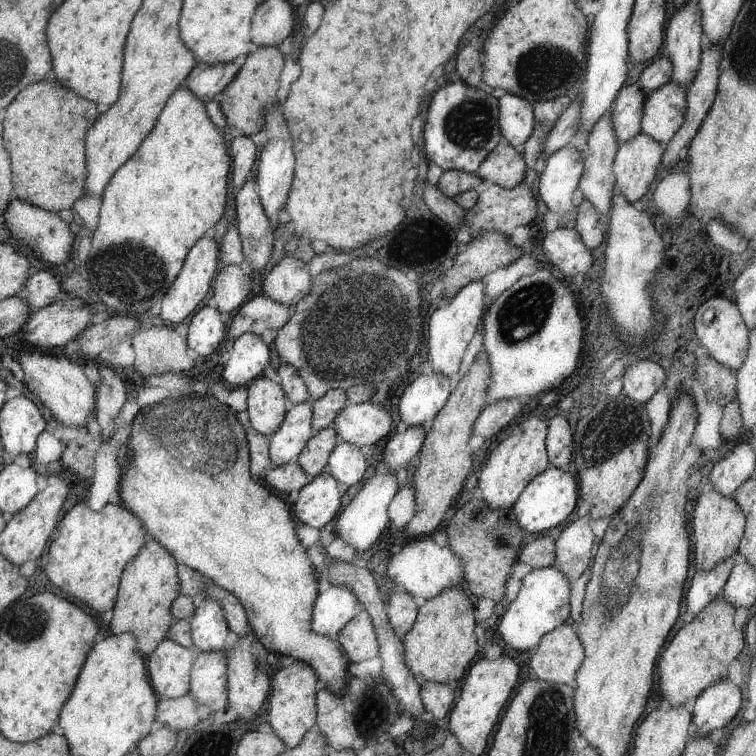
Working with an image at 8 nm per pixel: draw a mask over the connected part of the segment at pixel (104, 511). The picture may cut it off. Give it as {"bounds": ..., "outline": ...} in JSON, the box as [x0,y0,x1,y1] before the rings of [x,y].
{"bounds":[42,503,149,612],"outline":[[[78,503],[62,521],[56,536],[52,539],[51,548],[48,549],[48,560],[42,563],[43,567],[48,570],[50,580],[56,586],[55,591],[64,592],[70,596],[76,596],[85,602],[84,604],[94,609],[94,612],[112,610],[119,591],[119,584],[124,567],[139,554],[140,549],[149,539],[148,530],[144,522],[136,516],[128,507],[122,504],[108,503],[99,511],[92,511],[86,503]]]}

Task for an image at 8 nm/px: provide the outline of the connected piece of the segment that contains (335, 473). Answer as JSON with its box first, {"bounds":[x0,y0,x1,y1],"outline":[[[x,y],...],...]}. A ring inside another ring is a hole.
{"bounds":[326,440,368,488],"outline":[[[340,440],[326,466],[326,470],[346,488],[360,482],[362,476],[366,474],[366,468],[368,468],[368,462],[360,452],[360,448]]]}

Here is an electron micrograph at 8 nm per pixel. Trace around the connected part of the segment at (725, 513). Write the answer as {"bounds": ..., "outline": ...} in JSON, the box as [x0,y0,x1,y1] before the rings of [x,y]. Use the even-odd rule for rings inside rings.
{"bounds":[692,485,745,573],"outline":[[[708,485],[699,496],[692,515],[692,540],[695,542],[694,568],[708,573],[719,562],[738,554],[745,533],[745,516],[734,498],[718,494]]]}

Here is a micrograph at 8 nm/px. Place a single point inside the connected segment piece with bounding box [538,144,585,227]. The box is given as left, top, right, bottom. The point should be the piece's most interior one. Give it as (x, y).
(564, 169)

